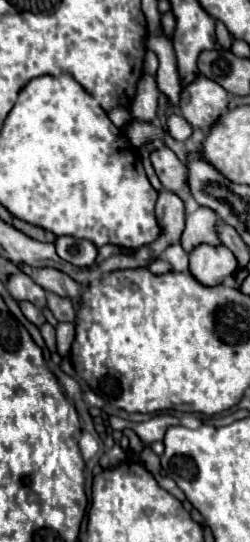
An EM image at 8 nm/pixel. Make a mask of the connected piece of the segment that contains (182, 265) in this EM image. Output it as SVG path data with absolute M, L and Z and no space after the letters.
M180 244L168 246L166 252L164 252L164 258L172 264L174 270L178 270L178 272L188 272L188 254L186 254L186 250L184 250Z

